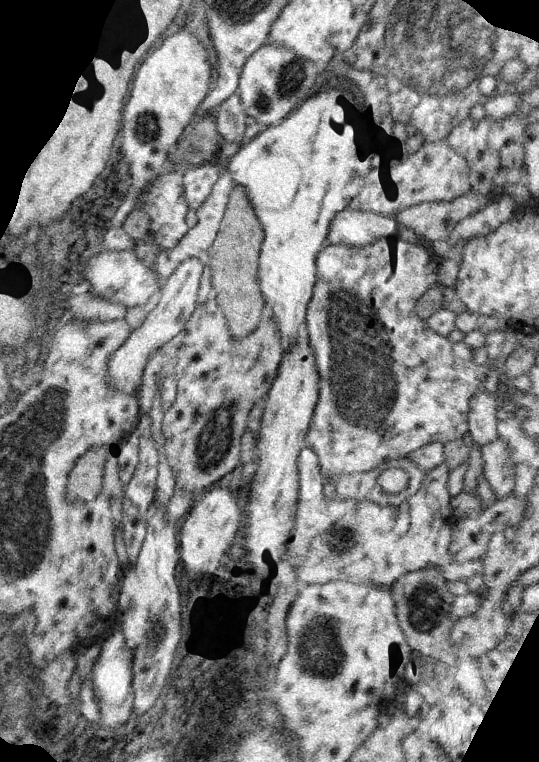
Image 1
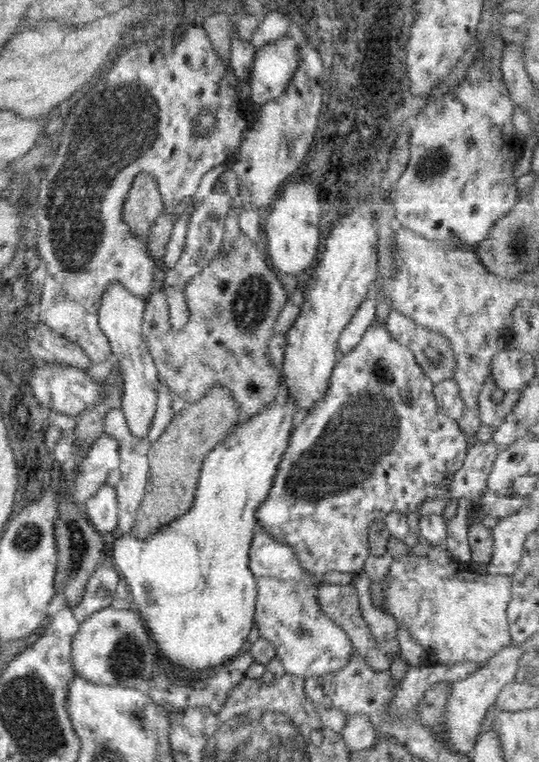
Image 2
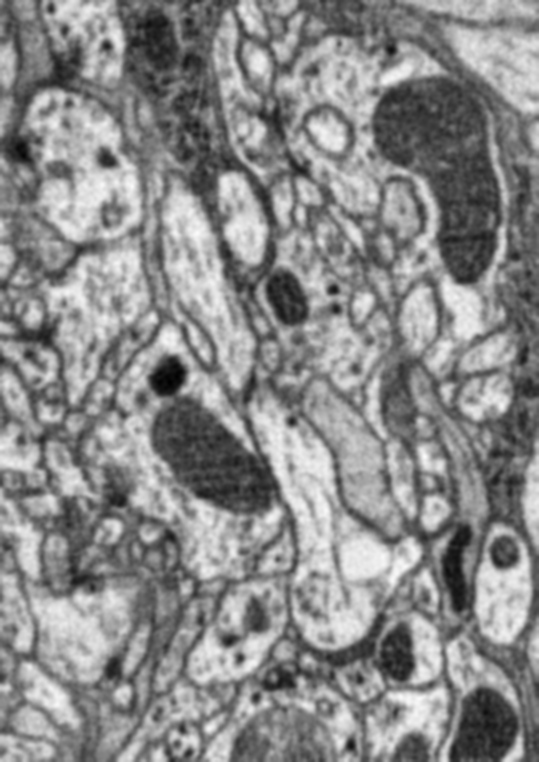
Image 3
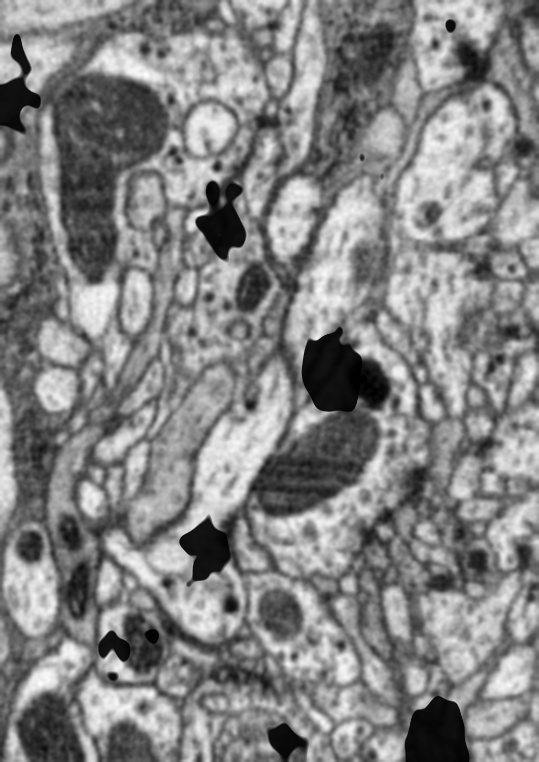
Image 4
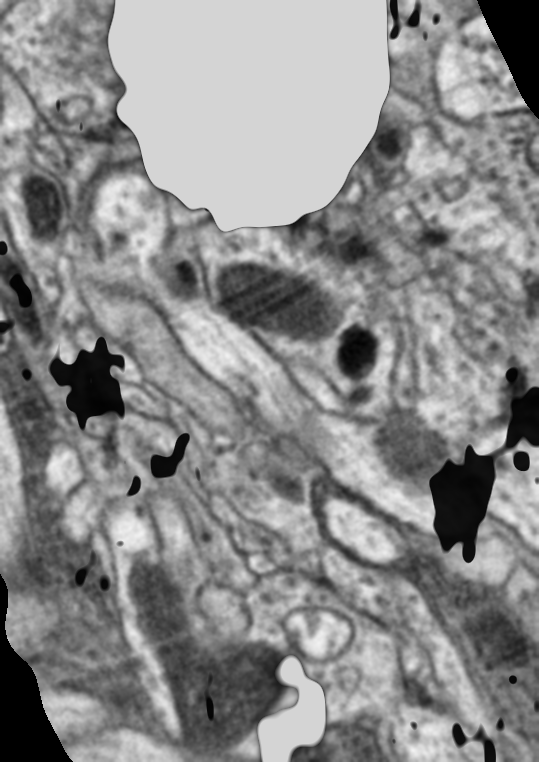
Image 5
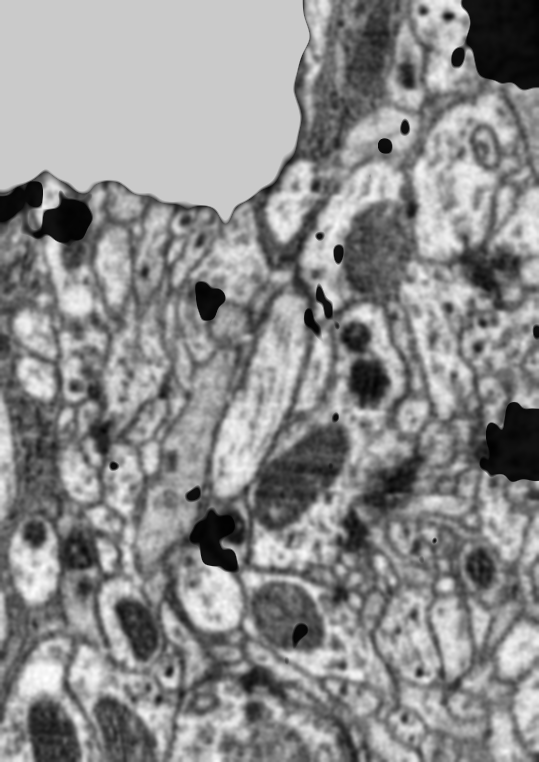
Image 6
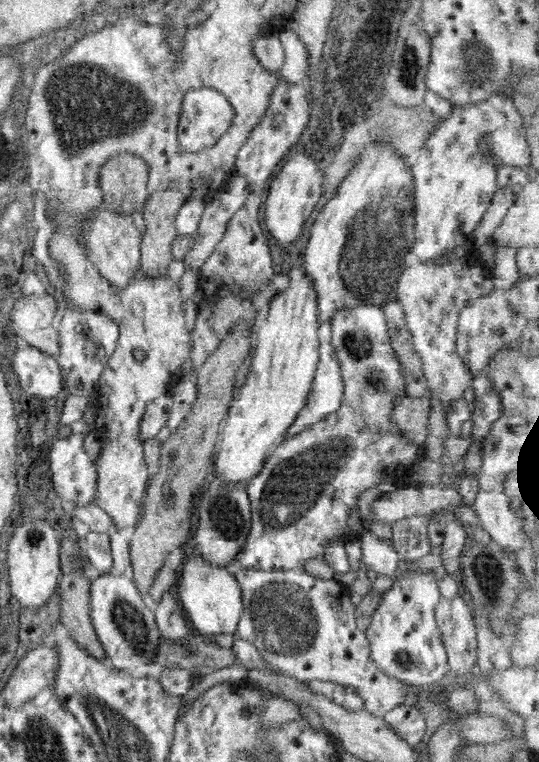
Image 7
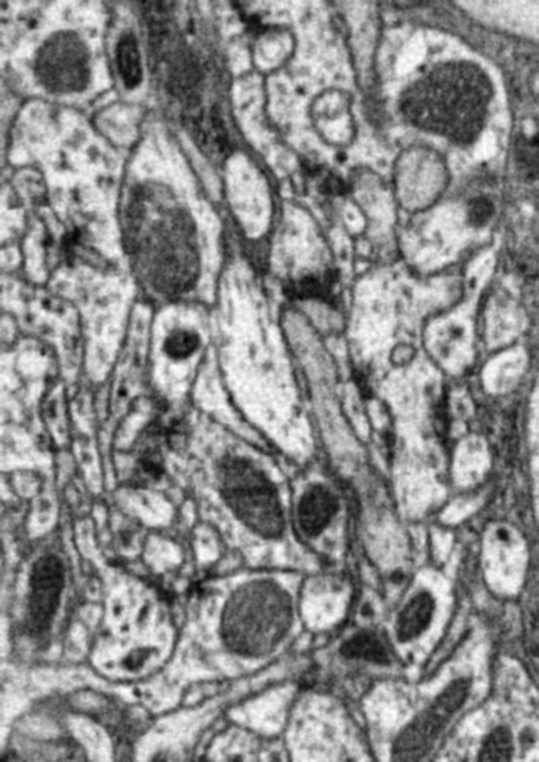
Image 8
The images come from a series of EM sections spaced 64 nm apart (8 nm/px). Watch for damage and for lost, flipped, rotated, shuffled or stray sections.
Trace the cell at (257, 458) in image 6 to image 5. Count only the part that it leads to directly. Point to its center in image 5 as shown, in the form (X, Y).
(125, 231)

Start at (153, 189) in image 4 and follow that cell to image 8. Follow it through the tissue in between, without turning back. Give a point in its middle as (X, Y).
(423, 175)

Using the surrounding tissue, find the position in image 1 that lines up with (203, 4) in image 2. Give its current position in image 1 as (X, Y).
(22, 697)

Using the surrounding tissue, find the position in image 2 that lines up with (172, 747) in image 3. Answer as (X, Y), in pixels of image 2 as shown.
(367, 732)

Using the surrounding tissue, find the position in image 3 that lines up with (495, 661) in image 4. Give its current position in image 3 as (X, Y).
(48, 667)

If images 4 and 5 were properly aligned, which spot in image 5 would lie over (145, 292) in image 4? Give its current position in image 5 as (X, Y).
(182, 521)

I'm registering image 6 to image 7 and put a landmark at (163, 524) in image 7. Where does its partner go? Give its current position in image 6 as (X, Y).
(166, 522)

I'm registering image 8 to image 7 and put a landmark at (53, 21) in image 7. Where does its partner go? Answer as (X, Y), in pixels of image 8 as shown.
(485, 21)

